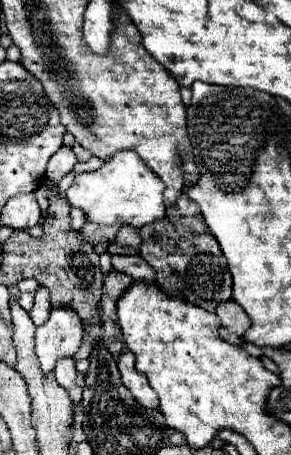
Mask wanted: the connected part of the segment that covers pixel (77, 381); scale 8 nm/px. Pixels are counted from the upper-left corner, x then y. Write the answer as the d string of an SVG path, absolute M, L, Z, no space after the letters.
M66 358L66 360L60 360L54 368L54 378L56 382L68 390L70 398L72 398L72 410L76 412L80 402L82 402L82 388L84 388L84 376L76 372L74 368L74 360L72 358Z

